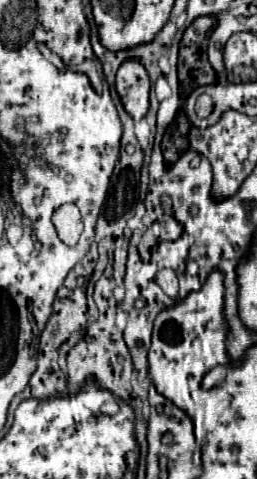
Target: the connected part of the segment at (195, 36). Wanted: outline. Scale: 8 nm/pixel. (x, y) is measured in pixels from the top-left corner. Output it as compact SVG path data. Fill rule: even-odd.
M203 16L203 18L197 18L183 34L183 40L179 46L179 82L183 98L195 86L215 82L215 72L213 72L211 64L207 62L207 54L205 54L207 38L209 38L213 26L215 26L215 20L209 16ZM187 76L195 76L195 82L184 89L182 84Z

